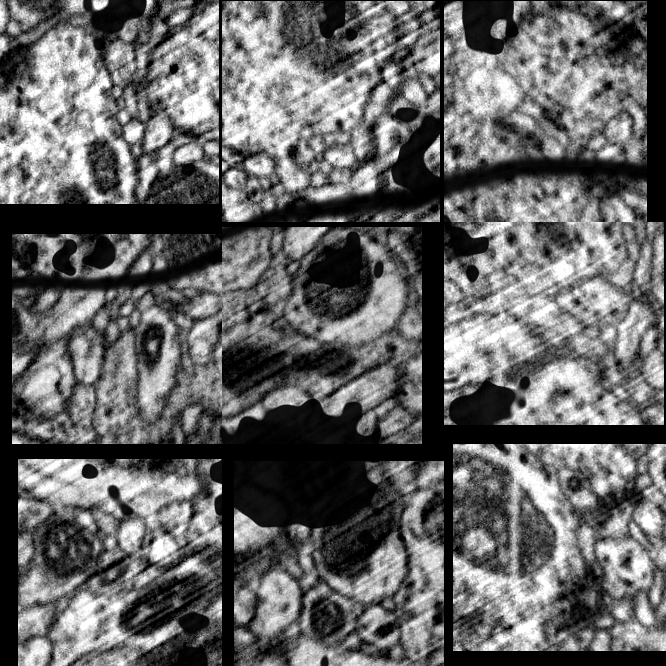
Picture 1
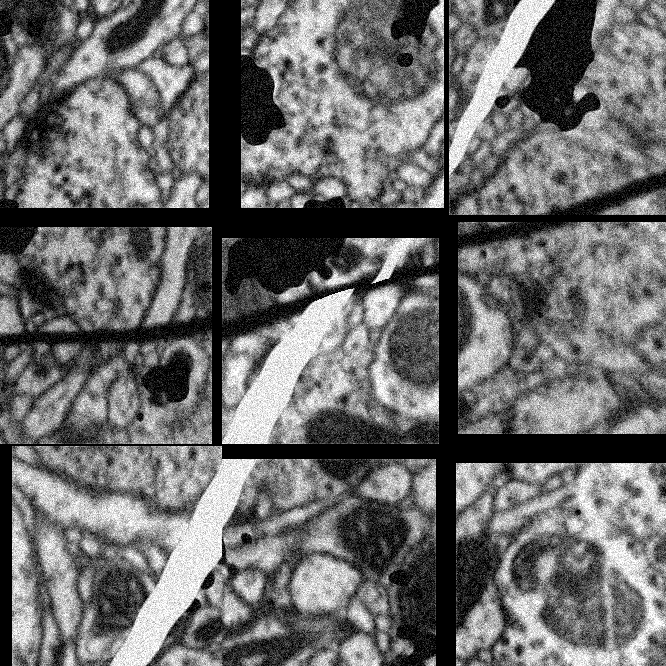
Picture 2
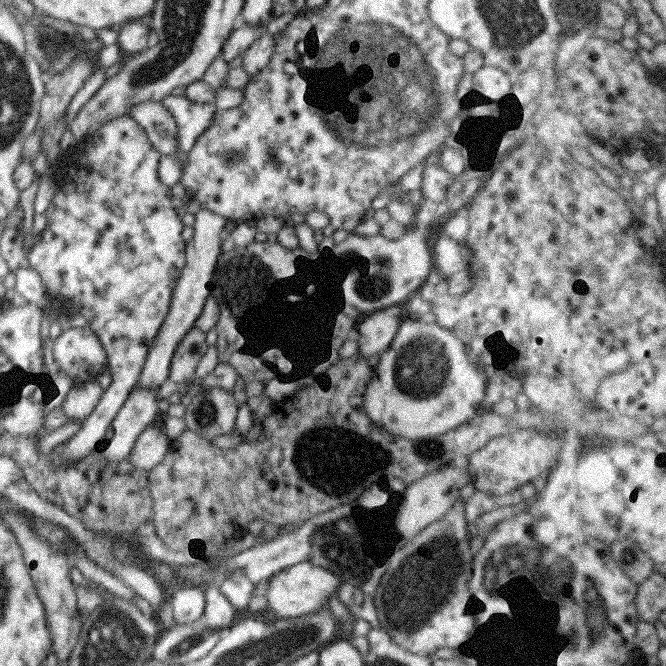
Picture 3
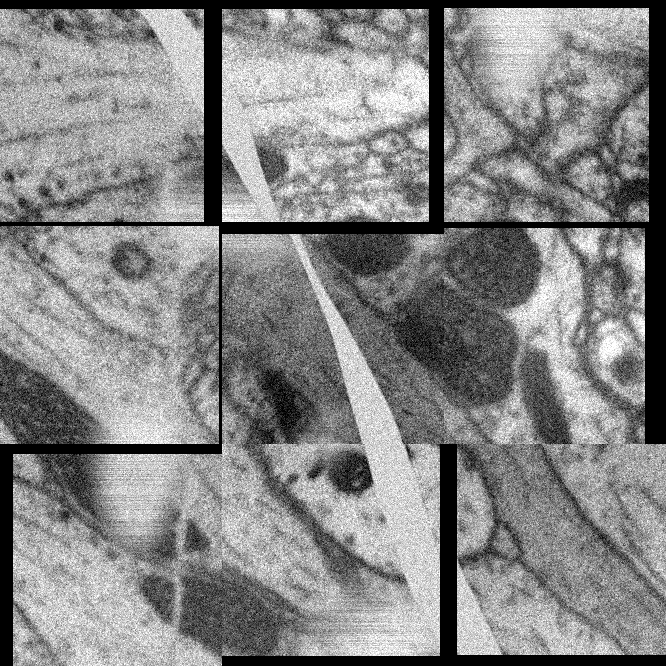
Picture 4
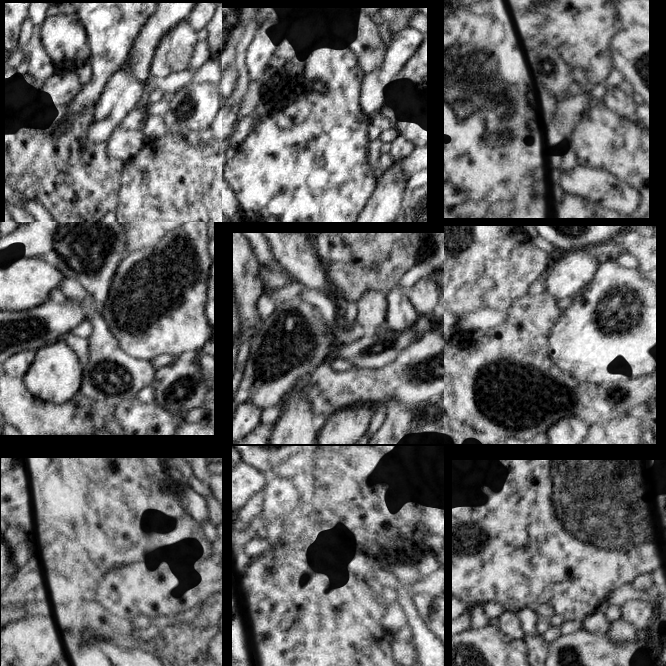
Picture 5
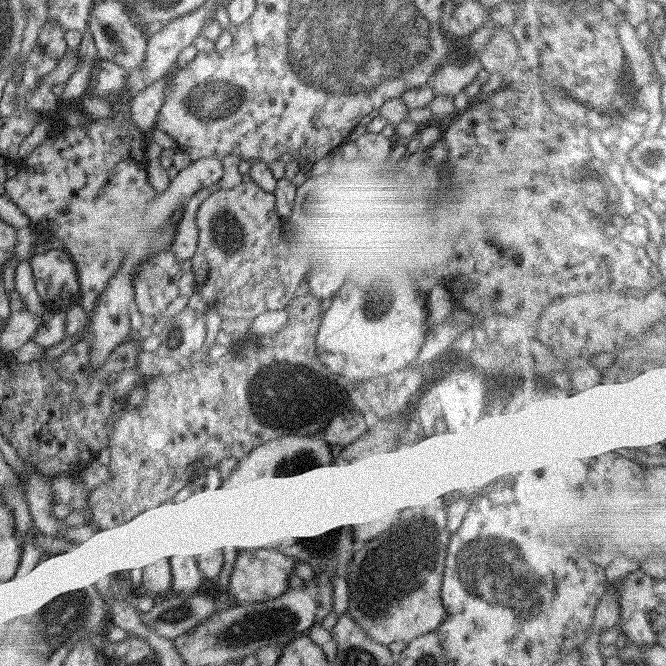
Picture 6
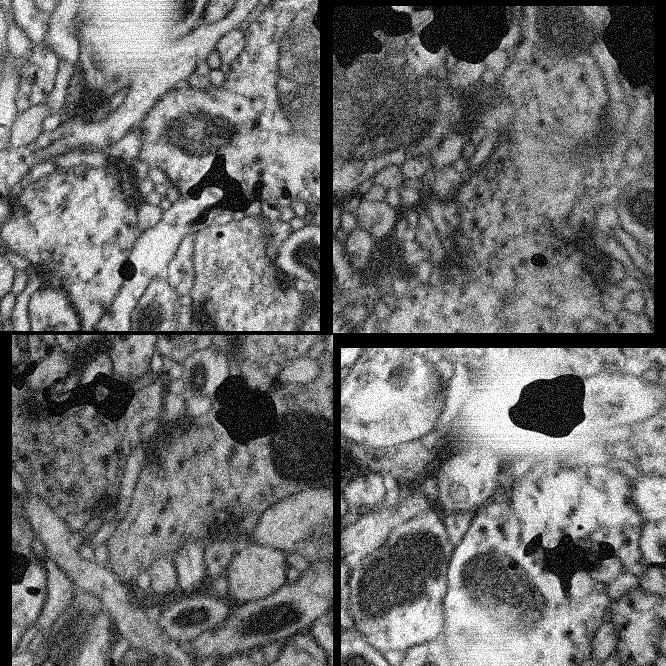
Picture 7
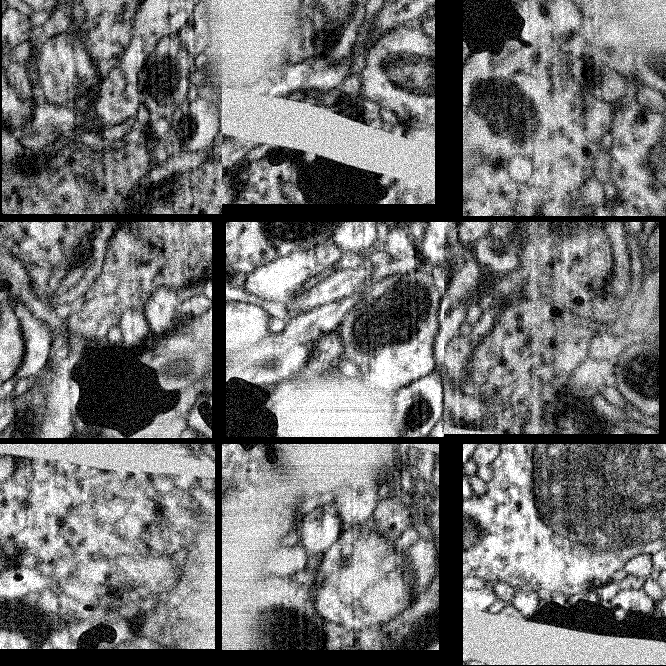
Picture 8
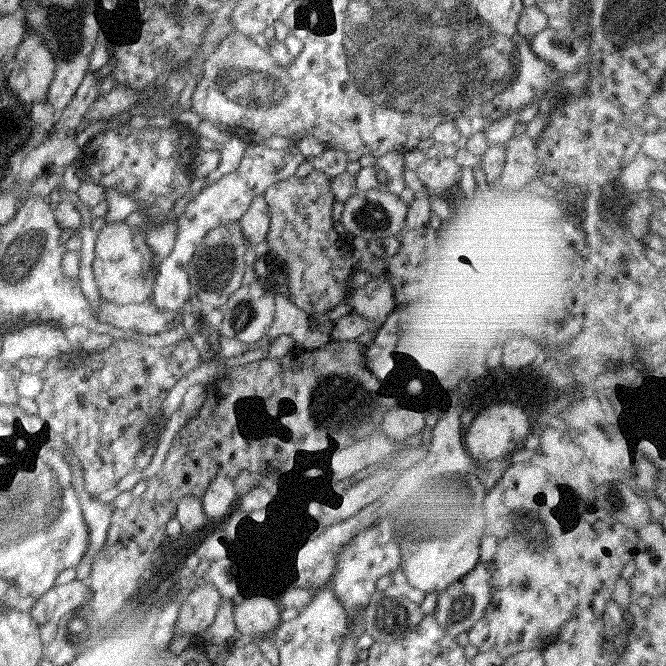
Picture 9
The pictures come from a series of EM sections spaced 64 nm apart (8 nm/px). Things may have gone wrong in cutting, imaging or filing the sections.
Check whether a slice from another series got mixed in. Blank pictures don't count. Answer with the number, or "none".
4

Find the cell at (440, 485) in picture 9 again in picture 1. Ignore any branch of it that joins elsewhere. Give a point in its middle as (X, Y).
(358, 550)

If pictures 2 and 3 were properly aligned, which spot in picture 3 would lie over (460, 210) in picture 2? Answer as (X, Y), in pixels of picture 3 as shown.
(448, 226)

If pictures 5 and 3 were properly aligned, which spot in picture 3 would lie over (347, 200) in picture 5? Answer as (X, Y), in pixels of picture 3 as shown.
(159, 275)

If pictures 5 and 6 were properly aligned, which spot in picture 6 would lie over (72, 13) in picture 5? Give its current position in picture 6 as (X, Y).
(57, 252)

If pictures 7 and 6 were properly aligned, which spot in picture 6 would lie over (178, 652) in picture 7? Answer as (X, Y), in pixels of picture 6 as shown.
(172, 648)

